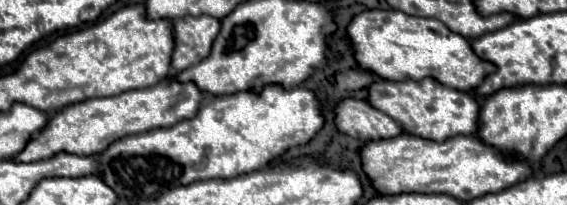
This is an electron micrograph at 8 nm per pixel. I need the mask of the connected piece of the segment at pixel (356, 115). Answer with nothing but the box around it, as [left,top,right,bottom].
[335,99,403,141]

